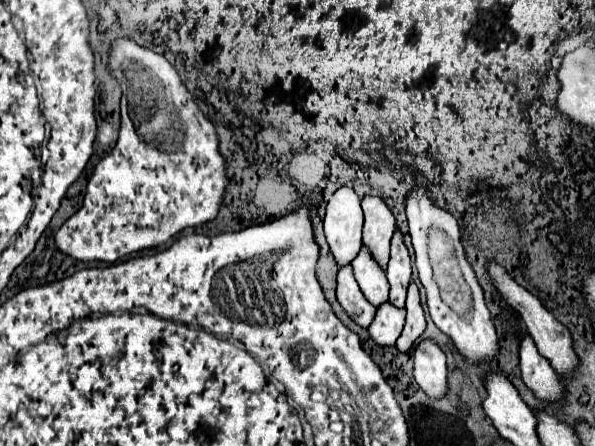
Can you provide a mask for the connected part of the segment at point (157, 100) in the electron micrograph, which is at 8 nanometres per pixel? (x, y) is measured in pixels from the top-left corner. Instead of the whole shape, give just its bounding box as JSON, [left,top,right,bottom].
[55,37,227,263]

